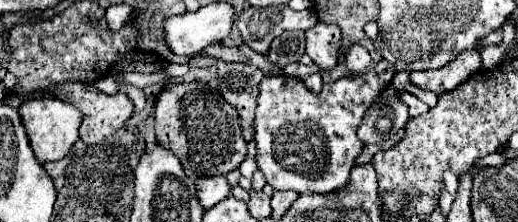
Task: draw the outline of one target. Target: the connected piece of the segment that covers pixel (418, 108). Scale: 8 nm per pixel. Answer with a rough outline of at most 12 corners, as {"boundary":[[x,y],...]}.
{"boundary":[[402,94],[409,118],[428,112],[428,104],[414,94]]}

